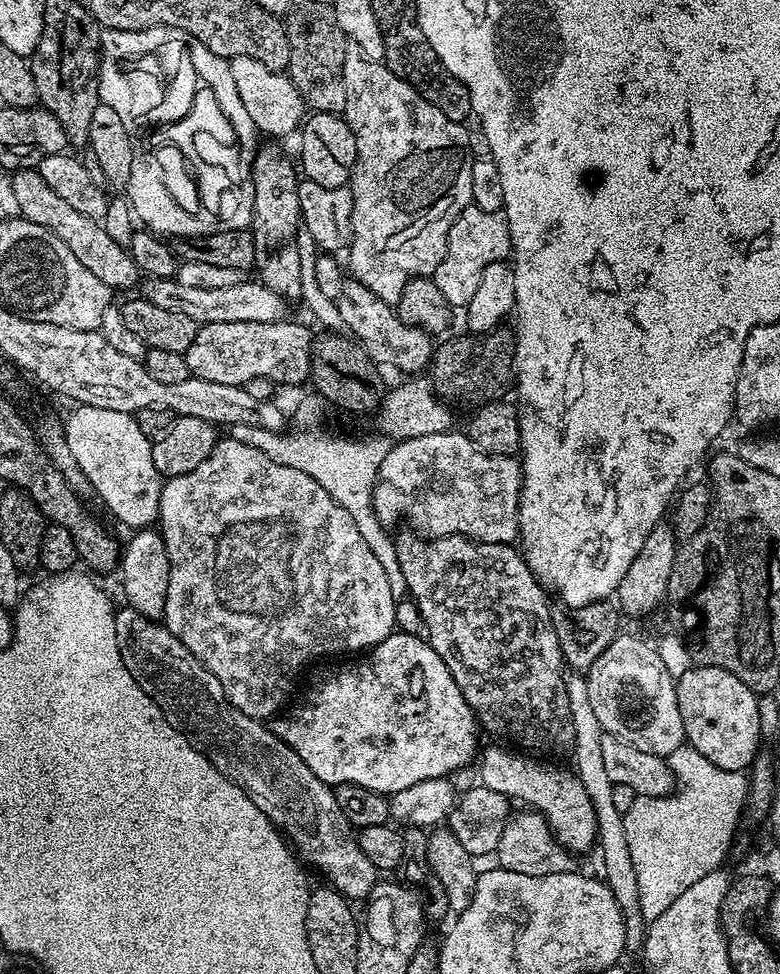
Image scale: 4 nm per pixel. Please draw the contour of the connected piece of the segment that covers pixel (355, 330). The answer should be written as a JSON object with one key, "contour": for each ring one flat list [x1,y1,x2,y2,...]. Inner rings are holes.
{"contour":[[346,278,342,282,342,288,338,290,335,302,351,339,364,349,373,364,377,366,389,364,400,372,408,372,404,374,420,374,423,373,420,372,423,368,425,371,431,365,434,351,433,337,418,326,402,322,396,315,393,305,377,298,369,288,362,286,362,282]]}

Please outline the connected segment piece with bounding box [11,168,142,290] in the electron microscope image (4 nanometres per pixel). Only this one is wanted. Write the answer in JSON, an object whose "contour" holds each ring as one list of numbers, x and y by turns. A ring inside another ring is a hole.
{"contour":[[21,168,13,171,12,176,12,200,16,203,16,208,21,217,62,238,66,242,66,247,74,253,74,258,90,270,101,282,106,282,106,286,113,290,119,288,132,288,141,279,142,274,136,268,132,257,128,255,125,245,118,243,110,234,106,234,103,223,94,218,86,218,86,214,78,214,78,210,73,210,60,195,54,194,46,182,42,182,39,171,30,168]]}

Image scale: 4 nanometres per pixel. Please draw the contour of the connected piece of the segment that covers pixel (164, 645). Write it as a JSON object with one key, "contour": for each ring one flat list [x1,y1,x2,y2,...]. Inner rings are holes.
{"contour":[[120,606,116,608,114,634,118,654,124,668,130,670,130,678,159,706,170,726,180,731,190,746,203,754,227,780,237,784,270,823,282,830,291,847,328,879,325,881,331,887,352,902,368,897,378,883,378,871,359,848,357,833,346,814,338,810,335,791,311,773,306,762,273,735,267,723,235,708,226,698,222,682,161,621]]}

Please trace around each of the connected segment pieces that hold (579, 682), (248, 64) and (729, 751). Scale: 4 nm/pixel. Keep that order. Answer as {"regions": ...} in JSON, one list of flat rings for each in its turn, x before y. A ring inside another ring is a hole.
{"regions":[[[572,674,565,679,564,689,570,702,570,714,574,722,574,757,576,776,586,786,586,794,590,794,590,802,594,802,596,811,596,838,600,848,600,860,604,863,602,879,614,894,614,902,622,910,622,918,626,926,625,949,629,953,639,953,644,946,644,937,648,934,648,924,642,914,642,906,638,902,638,876,634,874,634,862,630,862,630,845,626,843,626,826,624,814,614,806,614,790,609,775,602,763,600,743,605,735,594,710,590,707,590,694,586,694,586,679,583,675]],[[245,56,231,57,230,74,234,76,234,86,238,90,238,98,242,100,242,106,246,106,246,114,250,114,250,125,253,129,257,128,260,132,265,132,265,137,280,138,276,136,288,136,301,127,302,121,306,116,306,105,301,98,300,92,292,85,292,79,283,71,273,70,262,66,258,58,246,58]],[[700,664,686,670,676,680,678,710,682,714,684,739,698,754,710,758,714,766,731,772,744,772,751,769,760,748,760,704,757,693,750,691,741,680,734,678,730,670,715,668,709,664]]]}

